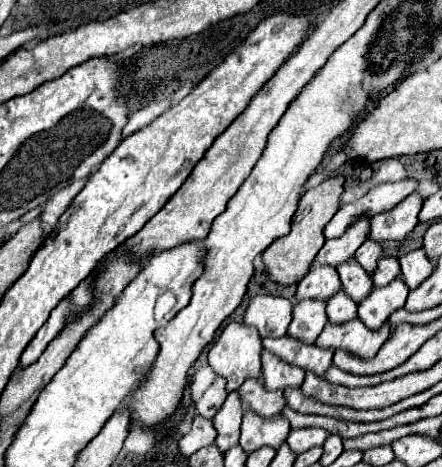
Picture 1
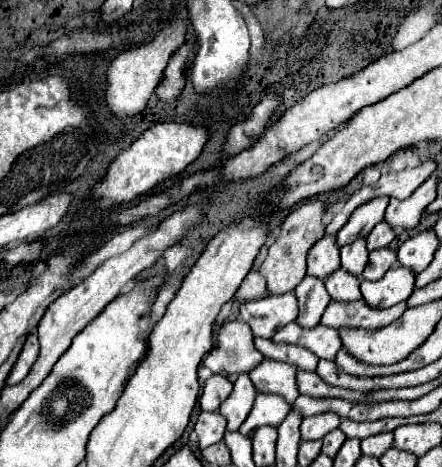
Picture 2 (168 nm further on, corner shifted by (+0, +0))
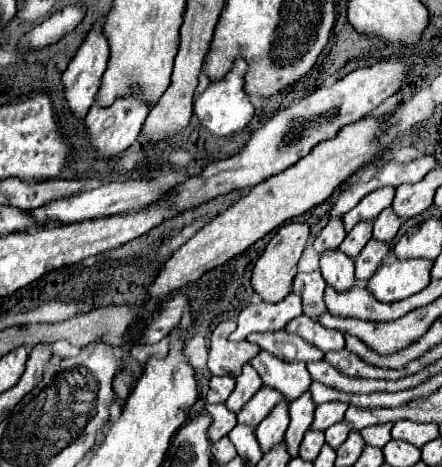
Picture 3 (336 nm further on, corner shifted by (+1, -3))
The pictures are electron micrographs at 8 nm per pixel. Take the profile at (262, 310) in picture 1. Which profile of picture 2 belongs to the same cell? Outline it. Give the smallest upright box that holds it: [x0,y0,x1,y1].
[240,293,298,339]

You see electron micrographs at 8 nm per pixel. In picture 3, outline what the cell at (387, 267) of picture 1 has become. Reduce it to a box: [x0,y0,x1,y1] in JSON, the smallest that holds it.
[355,240,389,282]

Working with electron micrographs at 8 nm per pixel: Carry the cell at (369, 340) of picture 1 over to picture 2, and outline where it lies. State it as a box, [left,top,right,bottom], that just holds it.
[322,299,406,331]

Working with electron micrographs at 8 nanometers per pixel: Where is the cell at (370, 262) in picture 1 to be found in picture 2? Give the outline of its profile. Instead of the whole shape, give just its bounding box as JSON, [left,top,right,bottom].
[366,221,394,251]

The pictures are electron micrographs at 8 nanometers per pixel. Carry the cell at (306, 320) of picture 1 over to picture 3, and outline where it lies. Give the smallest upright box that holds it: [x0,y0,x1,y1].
[293,270,327,320]

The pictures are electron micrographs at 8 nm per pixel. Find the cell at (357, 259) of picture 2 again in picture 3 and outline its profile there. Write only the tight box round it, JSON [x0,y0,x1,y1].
[339,220,373,258]

